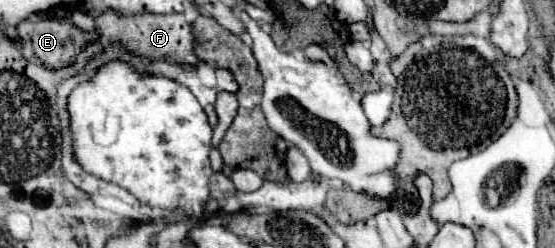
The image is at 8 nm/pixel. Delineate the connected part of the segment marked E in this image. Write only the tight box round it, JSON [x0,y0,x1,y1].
[17,19,99,69]

